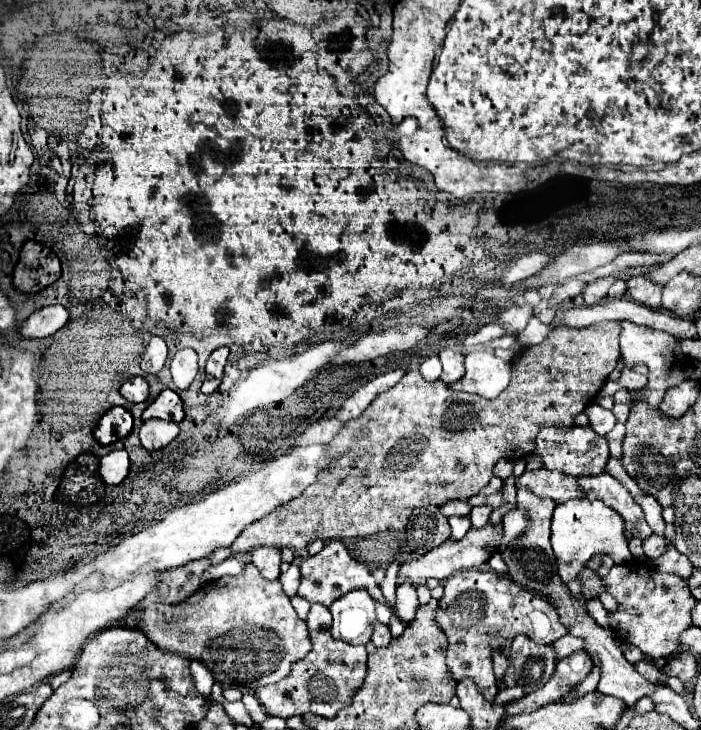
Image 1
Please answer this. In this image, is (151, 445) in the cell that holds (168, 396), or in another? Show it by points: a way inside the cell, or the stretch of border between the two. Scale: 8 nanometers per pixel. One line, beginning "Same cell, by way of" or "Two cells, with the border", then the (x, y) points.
Two cells, with the border (144, 422), (146, 422), (147, 420), (157, 419), (179, 423)

